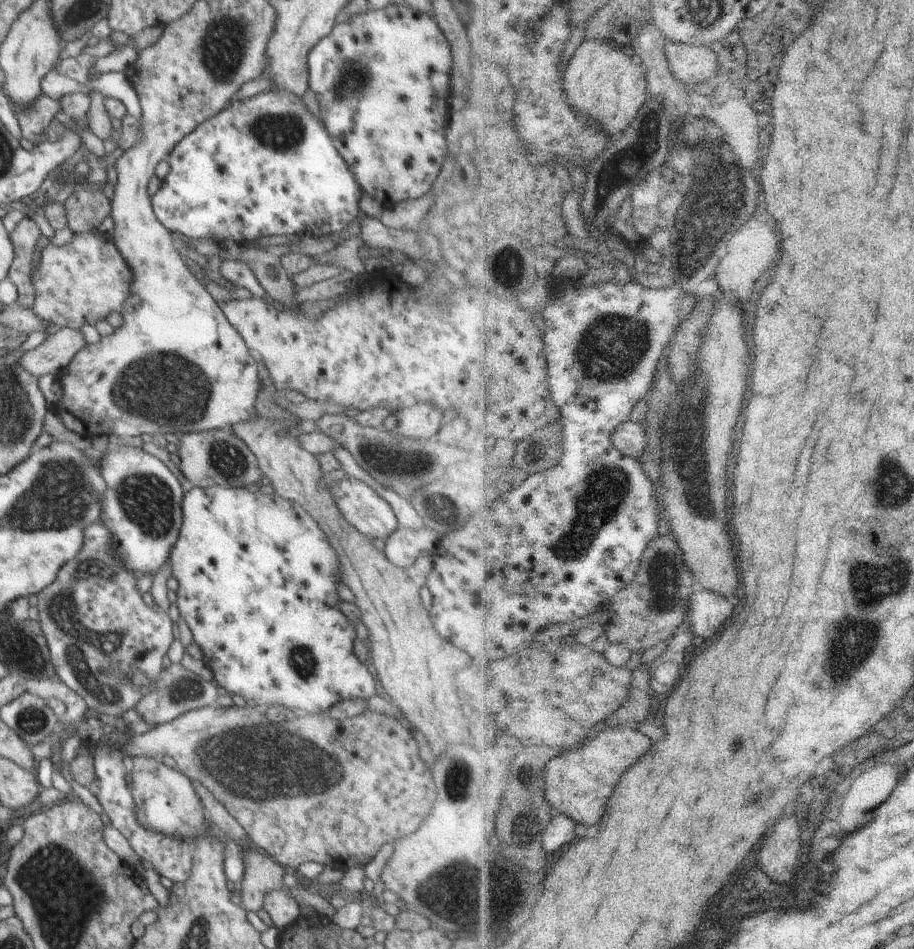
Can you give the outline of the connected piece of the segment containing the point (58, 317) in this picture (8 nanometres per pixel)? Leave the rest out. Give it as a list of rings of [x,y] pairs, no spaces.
[[[90,231],[75,234],[72,242],[66,245],[49,243],[43,248],[38,264],[34,264],[31,272],[31,281],[34,287],[33,313],[43,321],[72,330],[81,330],[83,324],[94,326],[96,321],[102,320],[110,312],[121,312],[121,308],[128,296],[131,285],[131,270],[118,252],[116,242],[108,234]]]

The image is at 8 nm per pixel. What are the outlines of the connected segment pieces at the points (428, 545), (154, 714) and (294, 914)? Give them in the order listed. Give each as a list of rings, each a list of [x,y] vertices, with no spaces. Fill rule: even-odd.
[[[399,526],[385,541],[383,553],[391,563],[401,567],[408,567],[416,562],[420,554],[433,553],[440,536],[429,527],[420,530],[411,530]]]
[[[180,663],[170,665],[167,670],[161,668],[159,674],[155,675],[155,678],[156,684],[154,688],[151,688],[151,692],[142,697],[135,706],[146,723],[158,726],[172,722],[181,714],[186,714],[194,709],[219,707],[216,699],[220,694],[220,690],[214,687],[214,684],[208,682],[208,680],[198,676],[198,674],[184,669]]]
[[[276,890],[265,895],[263,908],[278,930],[284,930],[296,922],[300,912],[295,900],[288,893]]]

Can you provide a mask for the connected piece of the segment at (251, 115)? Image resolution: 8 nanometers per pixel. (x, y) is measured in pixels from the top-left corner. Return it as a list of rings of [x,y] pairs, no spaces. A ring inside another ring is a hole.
[[[264,91],[256,96],[245,100],[237,100],[234,98],[231,104],[222,109],[218,114],[206,119],[202,124],[199,124],[190,134],[187,134],[175,144],[168,156],[169,173],[162,180],[162,187],[151,197],[151,205],[156,215],[156,218],[172,233],[180,233],[191,239],[208,239],[220,240],[230,239],[236,243],[253,243],[255,238],[263,236],[288,236],[294,230],[294,234],[300,236],[310,234],[313,238],[319,239],[323,234],[339,234],[345,228],[357,219],[358,200],[363,192],[361,185],[357,180],[352,178],[352,172],[348,165],[340,158],[340,154],[334,150],[330,138],[326,136],[324,126],[306,112],[306,108],[302,106],[302,99],[288,91]]]

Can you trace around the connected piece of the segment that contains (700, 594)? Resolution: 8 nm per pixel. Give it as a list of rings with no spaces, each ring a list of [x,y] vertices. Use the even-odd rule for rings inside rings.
[[[698,587],[691,599],[689,623],[696,624],[696,634],[710,640],[714,638],[724,624],[734,616],[734,604],[714,592],[704,592]]]

